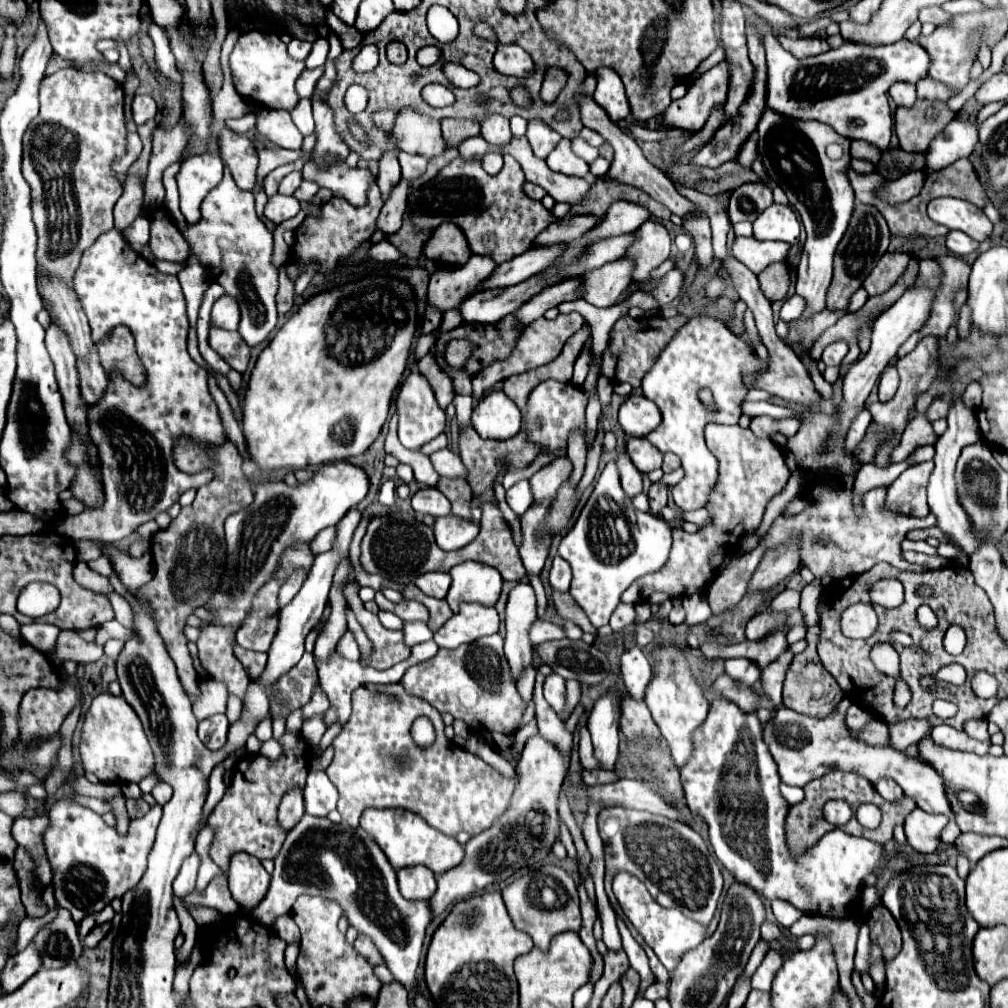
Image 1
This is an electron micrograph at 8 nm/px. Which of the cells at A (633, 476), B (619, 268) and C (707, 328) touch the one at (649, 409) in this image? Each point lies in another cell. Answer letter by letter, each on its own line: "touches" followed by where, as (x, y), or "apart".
A: apart
B: apart
C: touches (658, 410)

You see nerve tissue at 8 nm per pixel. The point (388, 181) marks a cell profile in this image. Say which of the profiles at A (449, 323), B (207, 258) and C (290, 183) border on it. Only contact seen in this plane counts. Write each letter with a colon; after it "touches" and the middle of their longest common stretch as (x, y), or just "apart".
A: apart
B: apart
C: apart

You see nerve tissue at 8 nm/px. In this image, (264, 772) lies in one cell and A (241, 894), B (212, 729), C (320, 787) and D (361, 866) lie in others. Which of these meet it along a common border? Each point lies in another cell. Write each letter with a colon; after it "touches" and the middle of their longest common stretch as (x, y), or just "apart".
A: touches (240, 851)
B: apart
C: touches (306, 779)
D: touches (280, 847)

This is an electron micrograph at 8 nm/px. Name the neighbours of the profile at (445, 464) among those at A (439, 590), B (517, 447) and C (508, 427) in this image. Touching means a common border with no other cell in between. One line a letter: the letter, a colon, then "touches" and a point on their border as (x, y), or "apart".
A: apart
B: touches (463, 464)
C: apart

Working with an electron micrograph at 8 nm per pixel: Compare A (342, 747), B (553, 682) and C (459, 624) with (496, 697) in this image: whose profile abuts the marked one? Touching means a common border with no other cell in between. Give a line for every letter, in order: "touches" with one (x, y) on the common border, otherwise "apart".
A: touches (421, 697)
B: apart
C: touches (469, 642)

